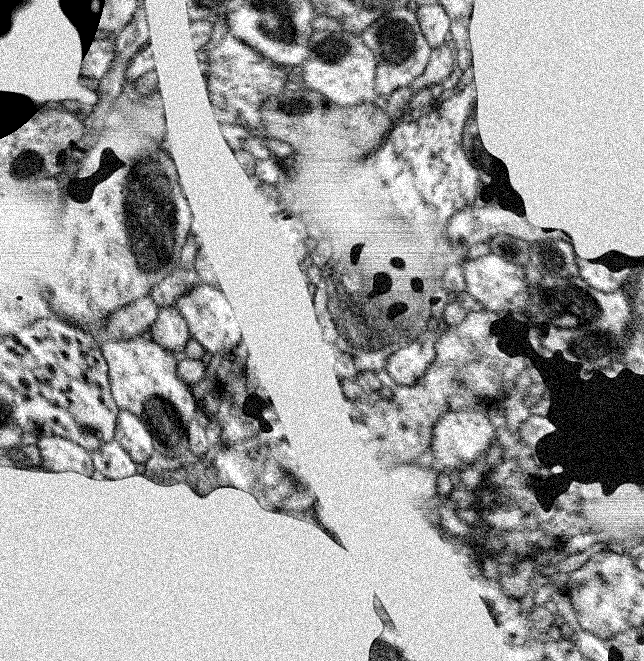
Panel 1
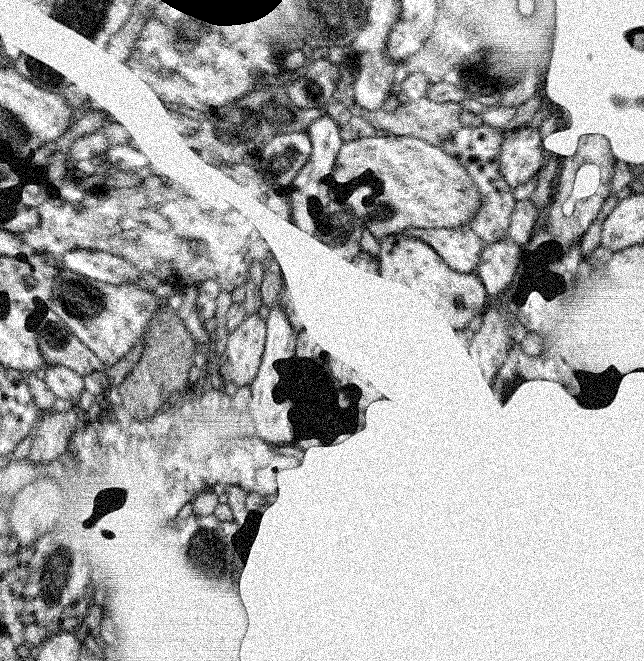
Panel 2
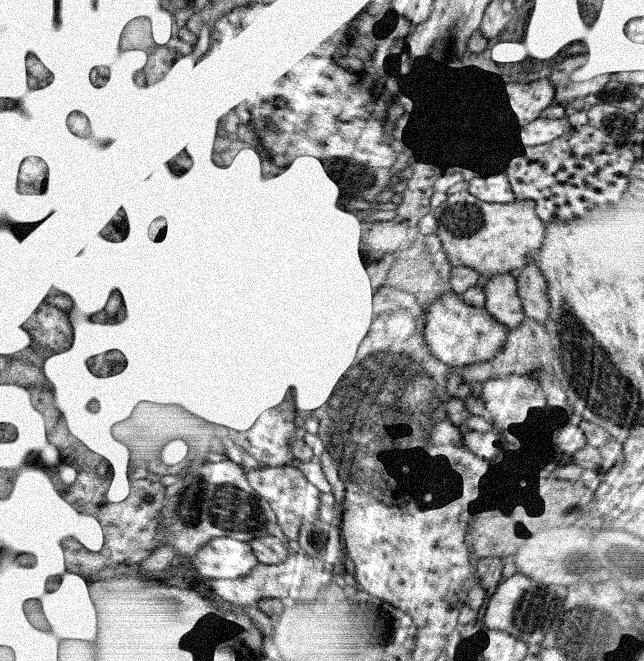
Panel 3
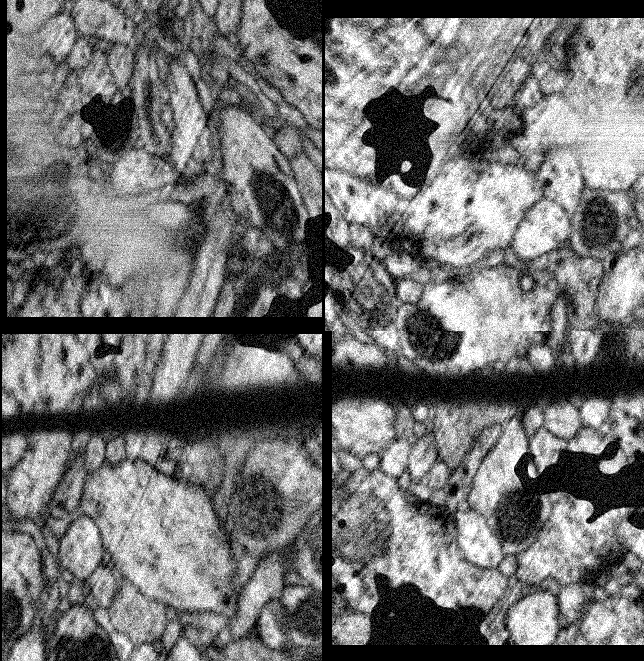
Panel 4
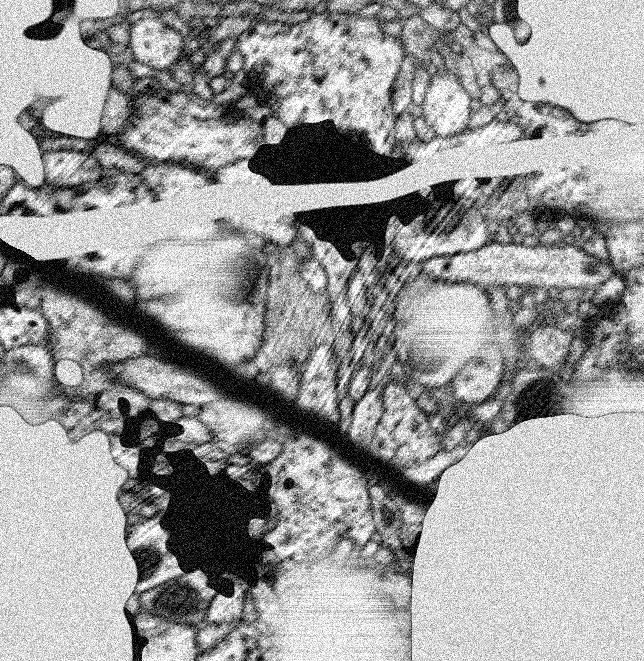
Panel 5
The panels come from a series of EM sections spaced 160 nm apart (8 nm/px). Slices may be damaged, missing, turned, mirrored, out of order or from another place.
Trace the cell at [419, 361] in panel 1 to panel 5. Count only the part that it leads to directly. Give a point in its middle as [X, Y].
[368, 412]

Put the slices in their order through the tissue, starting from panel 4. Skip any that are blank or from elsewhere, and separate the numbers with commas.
4, 2, 5, 3, 1

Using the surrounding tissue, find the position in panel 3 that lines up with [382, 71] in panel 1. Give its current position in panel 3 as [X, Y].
[533, 577]

